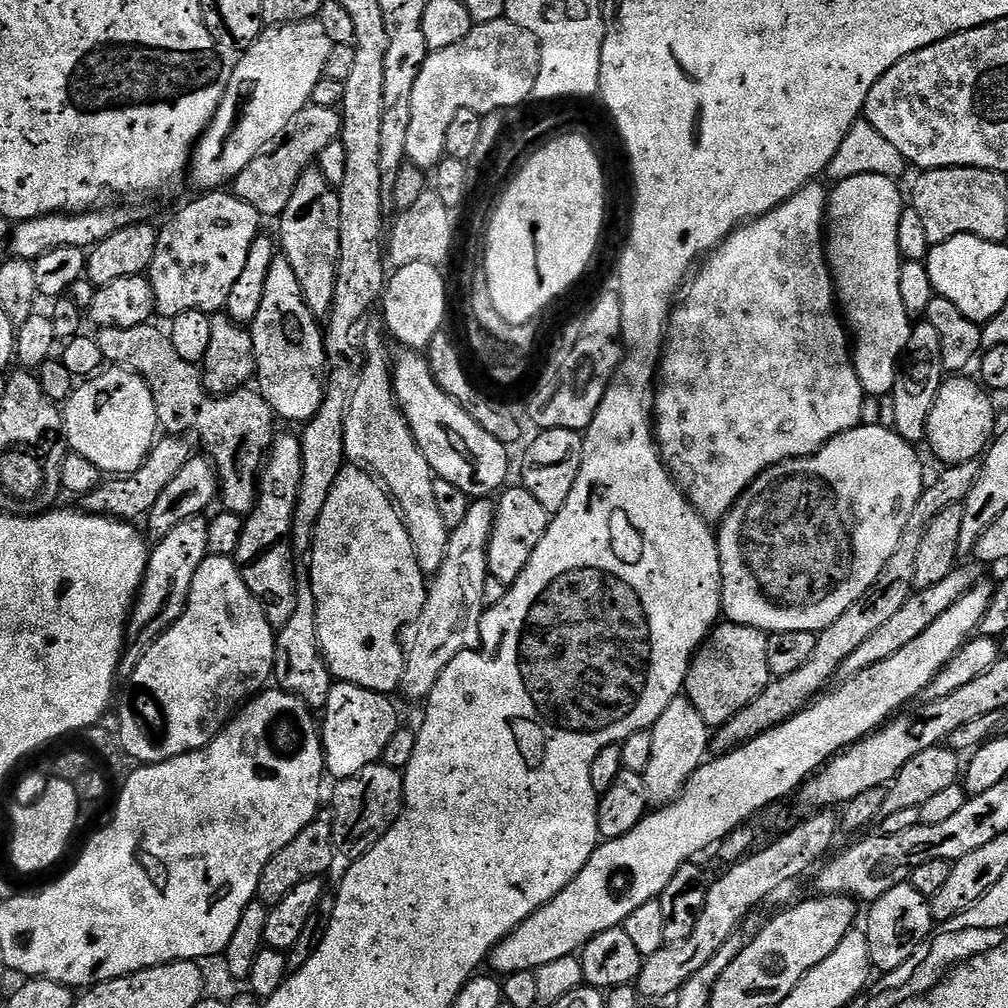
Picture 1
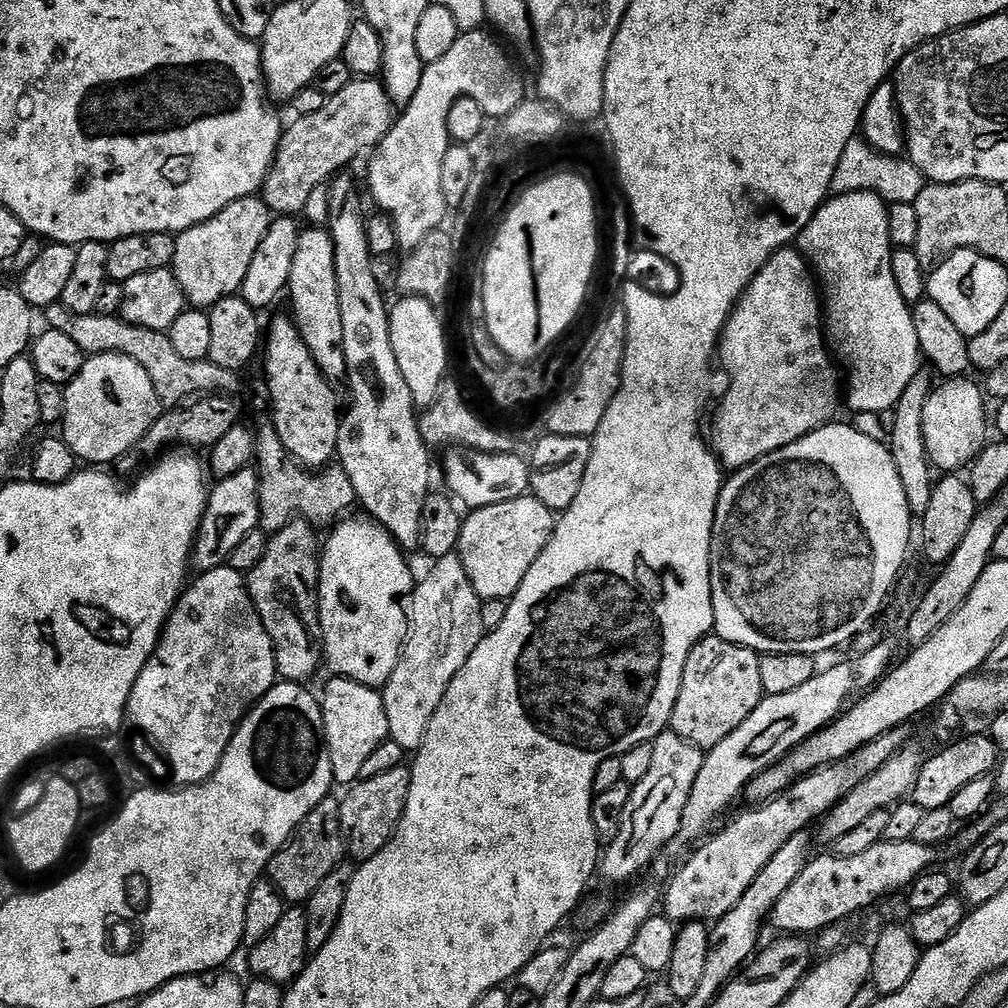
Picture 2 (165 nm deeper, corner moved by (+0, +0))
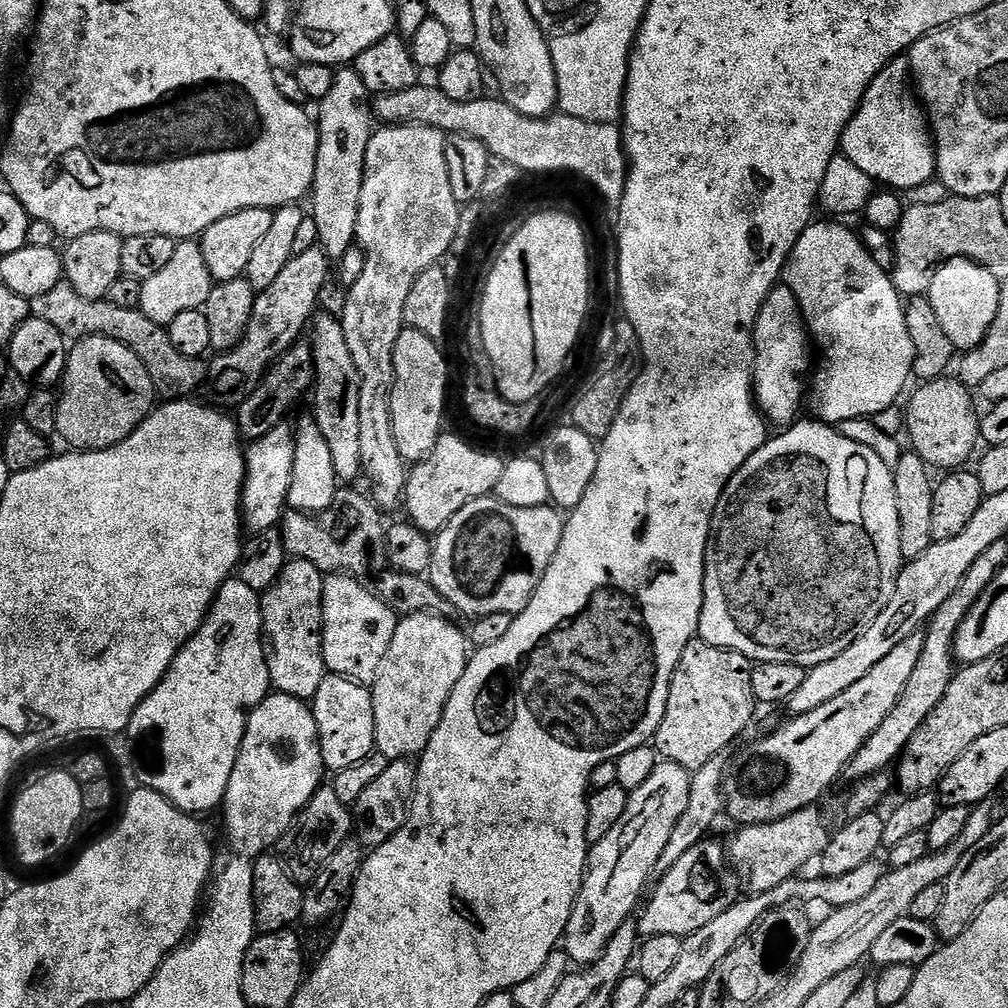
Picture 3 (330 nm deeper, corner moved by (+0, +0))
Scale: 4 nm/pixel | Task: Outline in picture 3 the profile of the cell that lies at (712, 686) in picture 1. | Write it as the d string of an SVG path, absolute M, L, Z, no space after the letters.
M699 638L691 640L676 667L666 714L654 737L654 747L659 759L682 766L690 774L695 774L698 769L709 767L715 761L712 760L715 756L722 755L747 730L752 715L755 714L756 708L758 709L752 685L753 667L753 661L741 652L710 646Z

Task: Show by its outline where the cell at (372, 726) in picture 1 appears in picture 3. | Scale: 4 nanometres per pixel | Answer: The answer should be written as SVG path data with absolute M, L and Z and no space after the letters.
M325 675L318 694L310 702L316 725L324 767L335 774L350 766L358 766L376 751L374 738L374 702L371 687L348 680L345 676Z

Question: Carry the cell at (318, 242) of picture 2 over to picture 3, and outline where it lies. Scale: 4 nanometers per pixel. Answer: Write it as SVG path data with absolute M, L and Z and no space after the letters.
M335 315L315 317L310 328L312 346L312 365L316 371L314 393L316 405L310 409L322 438L326 438L326 447L330 450L330 459L334 462L337 481L361 479L362 441L358 426L358 394L360 393L360 375L358 366L354 366L354 354L346 342L339 319Z

